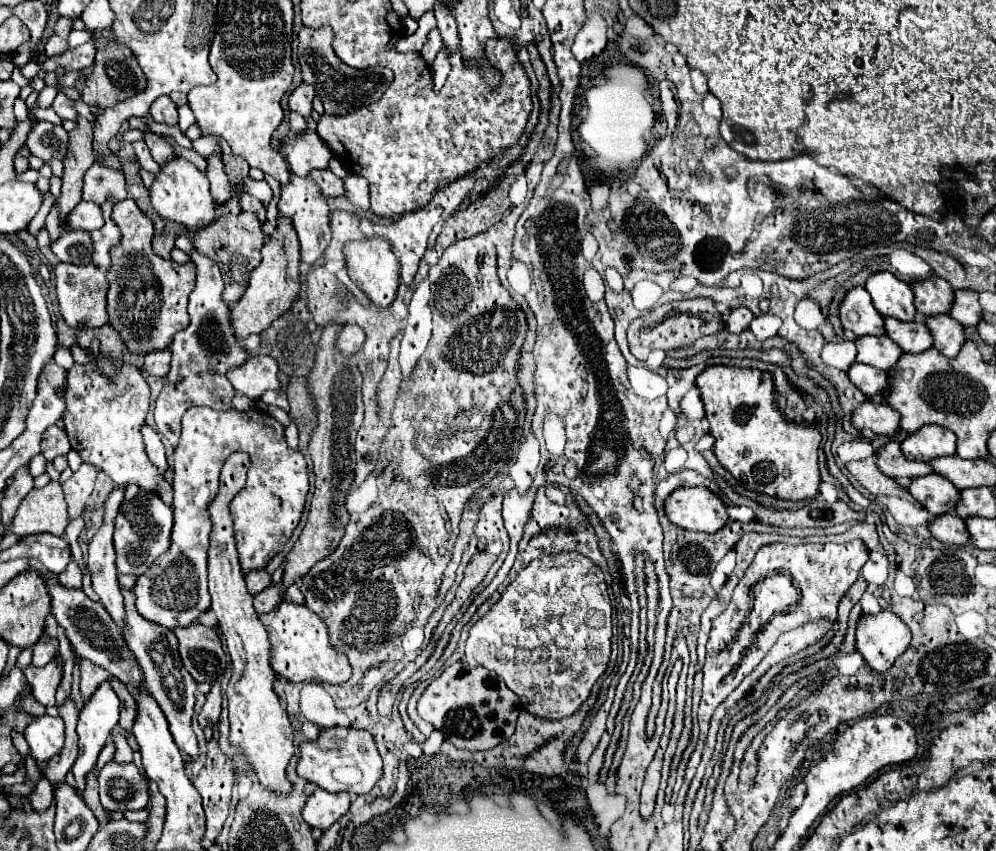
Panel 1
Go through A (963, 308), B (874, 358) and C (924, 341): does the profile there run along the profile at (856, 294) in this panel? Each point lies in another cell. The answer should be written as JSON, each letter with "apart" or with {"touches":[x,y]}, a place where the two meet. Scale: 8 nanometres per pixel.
{"A":"apart","B":{"touches":[869,334]},"C":{"touches":[883,325]}}

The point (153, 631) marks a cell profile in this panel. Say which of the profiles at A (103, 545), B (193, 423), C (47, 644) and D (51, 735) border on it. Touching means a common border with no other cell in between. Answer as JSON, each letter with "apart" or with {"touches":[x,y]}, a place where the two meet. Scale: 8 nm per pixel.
{"A":{"touches":[124,609]},"B":{"touches":[144,617]},"C":"apart","D":"apart"}

